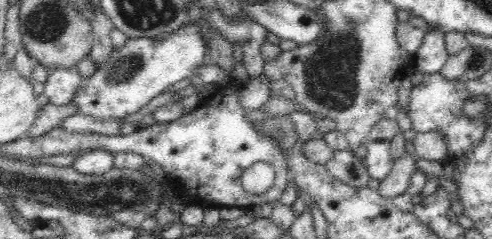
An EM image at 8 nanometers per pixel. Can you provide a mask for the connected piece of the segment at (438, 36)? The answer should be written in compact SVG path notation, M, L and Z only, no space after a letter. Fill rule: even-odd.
M427 27L423 42L414 52L414 57L414 71L428 74L440 72L449 57L445 51L443 31Z

